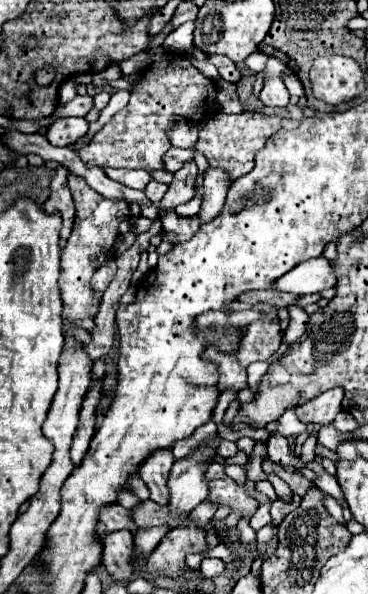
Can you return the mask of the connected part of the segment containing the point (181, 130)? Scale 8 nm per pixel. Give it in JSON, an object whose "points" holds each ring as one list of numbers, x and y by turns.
{"points":[[178,122,174,128,172,128,172,144,174,146,192,146,196,142,196,124,190,124,190,122]]}

